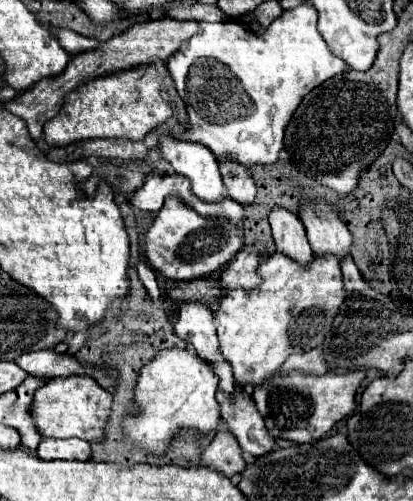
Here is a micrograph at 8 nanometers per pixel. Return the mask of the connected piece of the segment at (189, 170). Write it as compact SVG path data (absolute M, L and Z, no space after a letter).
M165 126L151 130L149 136L159 140L163 158L171 162L175 174L189 178L191 190L197 198L201 198L203 202L221 202L225 198L225 184L219 172L219 162L209 148L175 140L165 132Z

